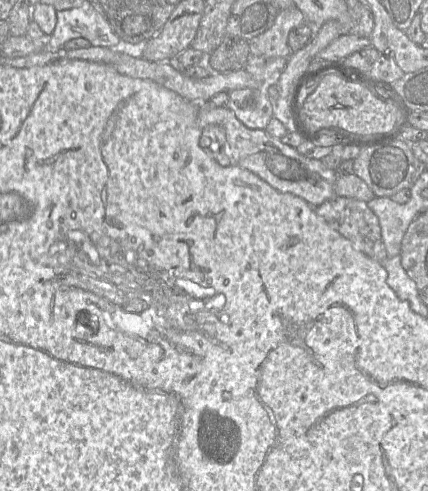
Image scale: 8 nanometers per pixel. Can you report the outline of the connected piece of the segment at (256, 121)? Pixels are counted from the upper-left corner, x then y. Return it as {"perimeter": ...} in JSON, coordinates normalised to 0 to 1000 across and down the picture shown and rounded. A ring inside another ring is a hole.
{"perimeter":[[[617,169],[600,181],[568,179],[533,187],[530,218],[577,261],[619,265],[638,238],[624,171],[640,169]]]}

